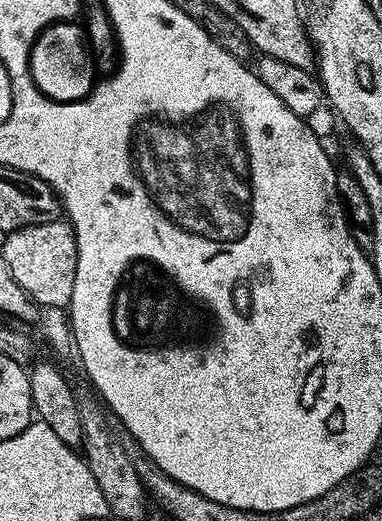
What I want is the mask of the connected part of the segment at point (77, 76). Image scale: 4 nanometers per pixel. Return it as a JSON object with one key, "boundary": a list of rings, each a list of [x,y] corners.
{"boundary":[[[83,17],[77,18],[76,23],[60,21],[46,27],[35,38],[35,43],[29,52],[33,85],[37,85],[42,95],[56,99],[59,103],[77,103],[88,99],[93,89],[109,77],[99,67],[99,63],[89,25]]]}

